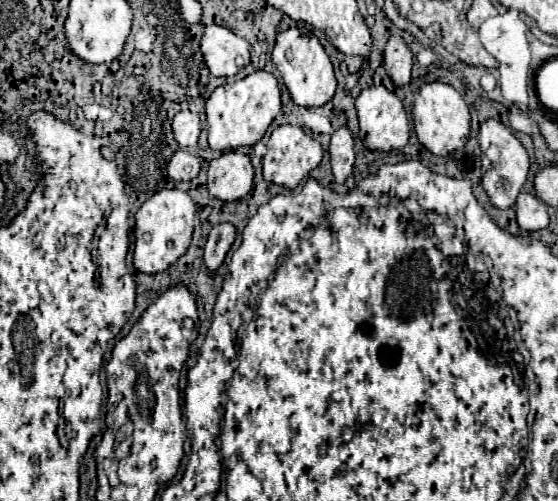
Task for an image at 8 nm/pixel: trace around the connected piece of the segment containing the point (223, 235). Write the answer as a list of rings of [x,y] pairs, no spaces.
[[[231,222],[213,226],[213,230],[207,236],[207,244],[205,244],[205,264],[209,270],[217,270],[223,264],[225,254],[235,242],[235,236],[237,236],[237,230]]]

